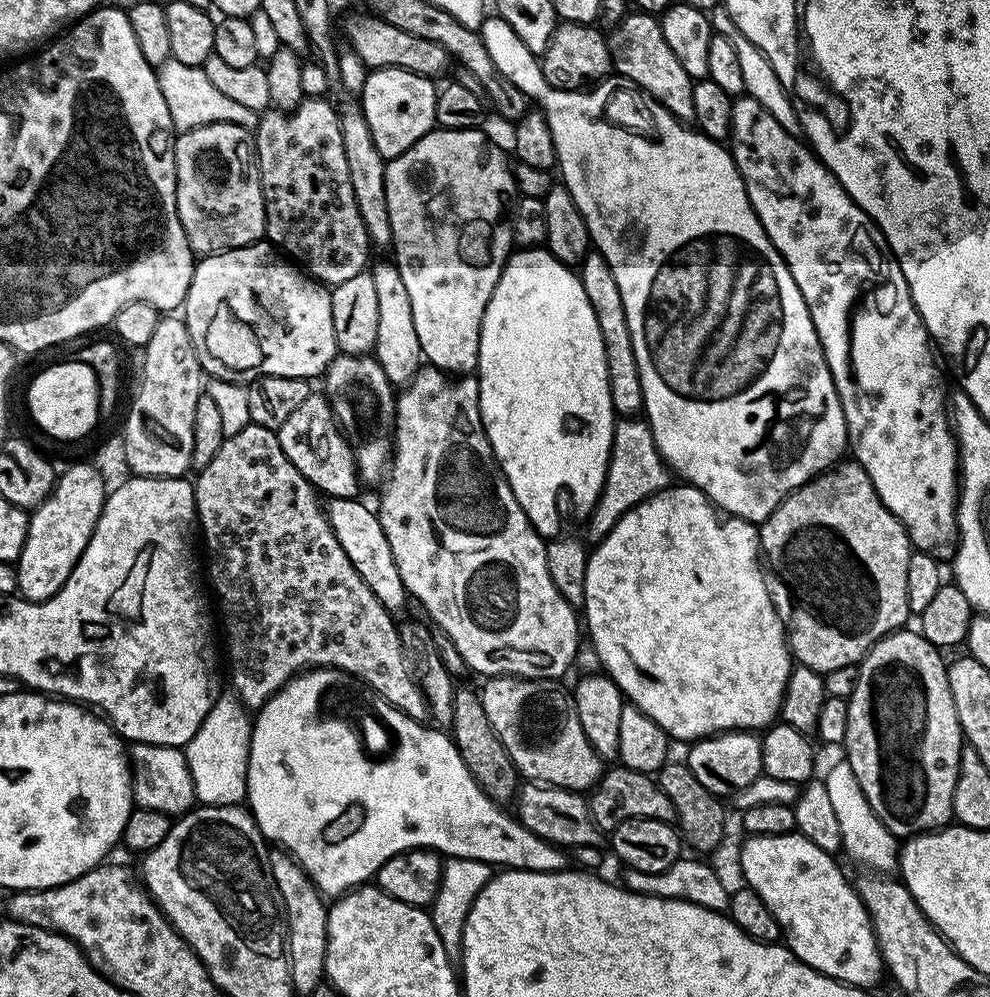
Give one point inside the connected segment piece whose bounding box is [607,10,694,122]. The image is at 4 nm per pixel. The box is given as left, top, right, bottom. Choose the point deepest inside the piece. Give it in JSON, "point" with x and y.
{"point":[639,51]}

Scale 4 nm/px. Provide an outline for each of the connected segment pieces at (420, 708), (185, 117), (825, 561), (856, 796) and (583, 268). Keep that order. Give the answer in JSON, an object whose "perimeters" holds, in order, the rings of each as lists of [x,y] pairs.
{"perimeters":[[[[249,422],[238,434],[225,436],[222,446],[218,446],[218,454],[210,458],[205,468],[199,469],[195,477],[196,489],[196,518],[198,532],[204,535],[204,544],[208,547],[208,568],[212,571],[212,588],[216,591],[216,600],[220,603],[220,616],[224,619],[224,632],[228,635],[228,660],[232,663],[232,688],[236,699],[244,703],[249,710],[258,710],[276,692],[279,692],[289,680],[297,674],[307,673],[317,668],[335,668],[337,673],[355,676],[361,685],[369,684],[371,691],[390,706],[394,706],[402,714],[421,722],[429,719],[430,713],[424,692],[419,683],[408,673],[408,664],[404,661],[406,645],[402,639],[401,629],[396,628],[393,613],[387,612],[374,598],[374,590],[362,582],[358,570],[350,566],[350,558],[346,558],[346,550],[338,546],[338,538],[334,538],[334,530],[328,521],[328,514],[321,497],[318,495],[312,483],[296,469],[294,462],[286,458],[286,454],[280,445],[279,435],[273,429],[266,426],[258,426]]],[[[171,59],[158,70],[162,98],[166,98],[166,106],[170,109],[173,129],[188,132],[191,128],[201,128],[207,124],[237,124],[249,130],[255,130],[261,113],[242,106],[230,98],[225,98],[216,89],[210,78],[206,78],[203,67],[186,66],[182,62]]],[[[848,458],[843,462],[837,462],[831,468],[821,472],[820,475],[815,476],[814,479],[807,480],[801,488],[794,489],[762,521],[758,528],[758,535],[760,537],[762,556],[767,567],[769,569],[772,567],[780,575],[781,582],[788,587],[788,592],[792,595],[792,617],[787,617],[786,635],[789,649],[796,664],[805,664],[810,670],[821,674],[830,670],[838,670],[838,666],[859,665],[860,661],[868,655],[869,650],[881,638],[890,635],[891,632],[903,629],[907,625],[904,624],[910,618],[907,598],[907,564],[910,562],[914,549],[904,527],[900,525],[898,518],[894,518],[894,514],[890,514],[890,510],[886,510],[886,506],[880,501],[878,494],[874,490],[874,482],[870,482],[866,470],[861,464],[857,464],[855,459]]],[[[840,758],[837,764],[830,765],[828,773],[822,776],[822,782],[828,791],[834,815],[838,817],[838,826],[842,826],[843,851],[873,873],[895,873],[901,850],[898,837],[886,827],[882,818],[878,818],[878,814],[874,814],[874,806],[866,802],[866,794],[862,794],[862,786],[858,786],[858,778],[854,778],[854,770],[850,770],[847,759]]],[[[592,250],[580,261],[578,275],[590,306],[594,306],[594,318],[598,318],[598,330],[606,350],[606,370],[610,382],[612,411],[620,418],[636,418],[644,411],[642,382],[638,374],[638,362],[634,358],[634,342],[630,338],[630,326],[626,322],[626,306],[622,306],[622,294],[618,294],[618,282],[614,282],[614,270],[601,252]]]]}

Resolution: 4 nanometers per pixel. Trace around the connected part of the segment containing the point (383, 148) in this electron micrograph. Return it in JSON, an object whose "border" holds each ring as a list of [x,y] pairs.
{"border":[[[377,68],[369,71],[362,93],[362,107],[374,146],[385,162],[409,155],[412,148],[431,128],[437,127],[437,85],[427,76],[414,74],[408,68]]]}

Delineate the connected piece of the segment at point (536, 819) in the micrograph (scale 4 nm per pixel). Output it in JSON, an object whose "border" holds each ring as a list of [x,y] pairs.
{"border":[[[524,782],[519,785],[514,797],[514,815],[526,830],[538,834],[538,838],[547,840],[564,850],[580,846],[594,847],[601,843],[602,833],[596,827],[594,818],[588,809],[588,801],[581,793],[571,792],[562,786]]]}

